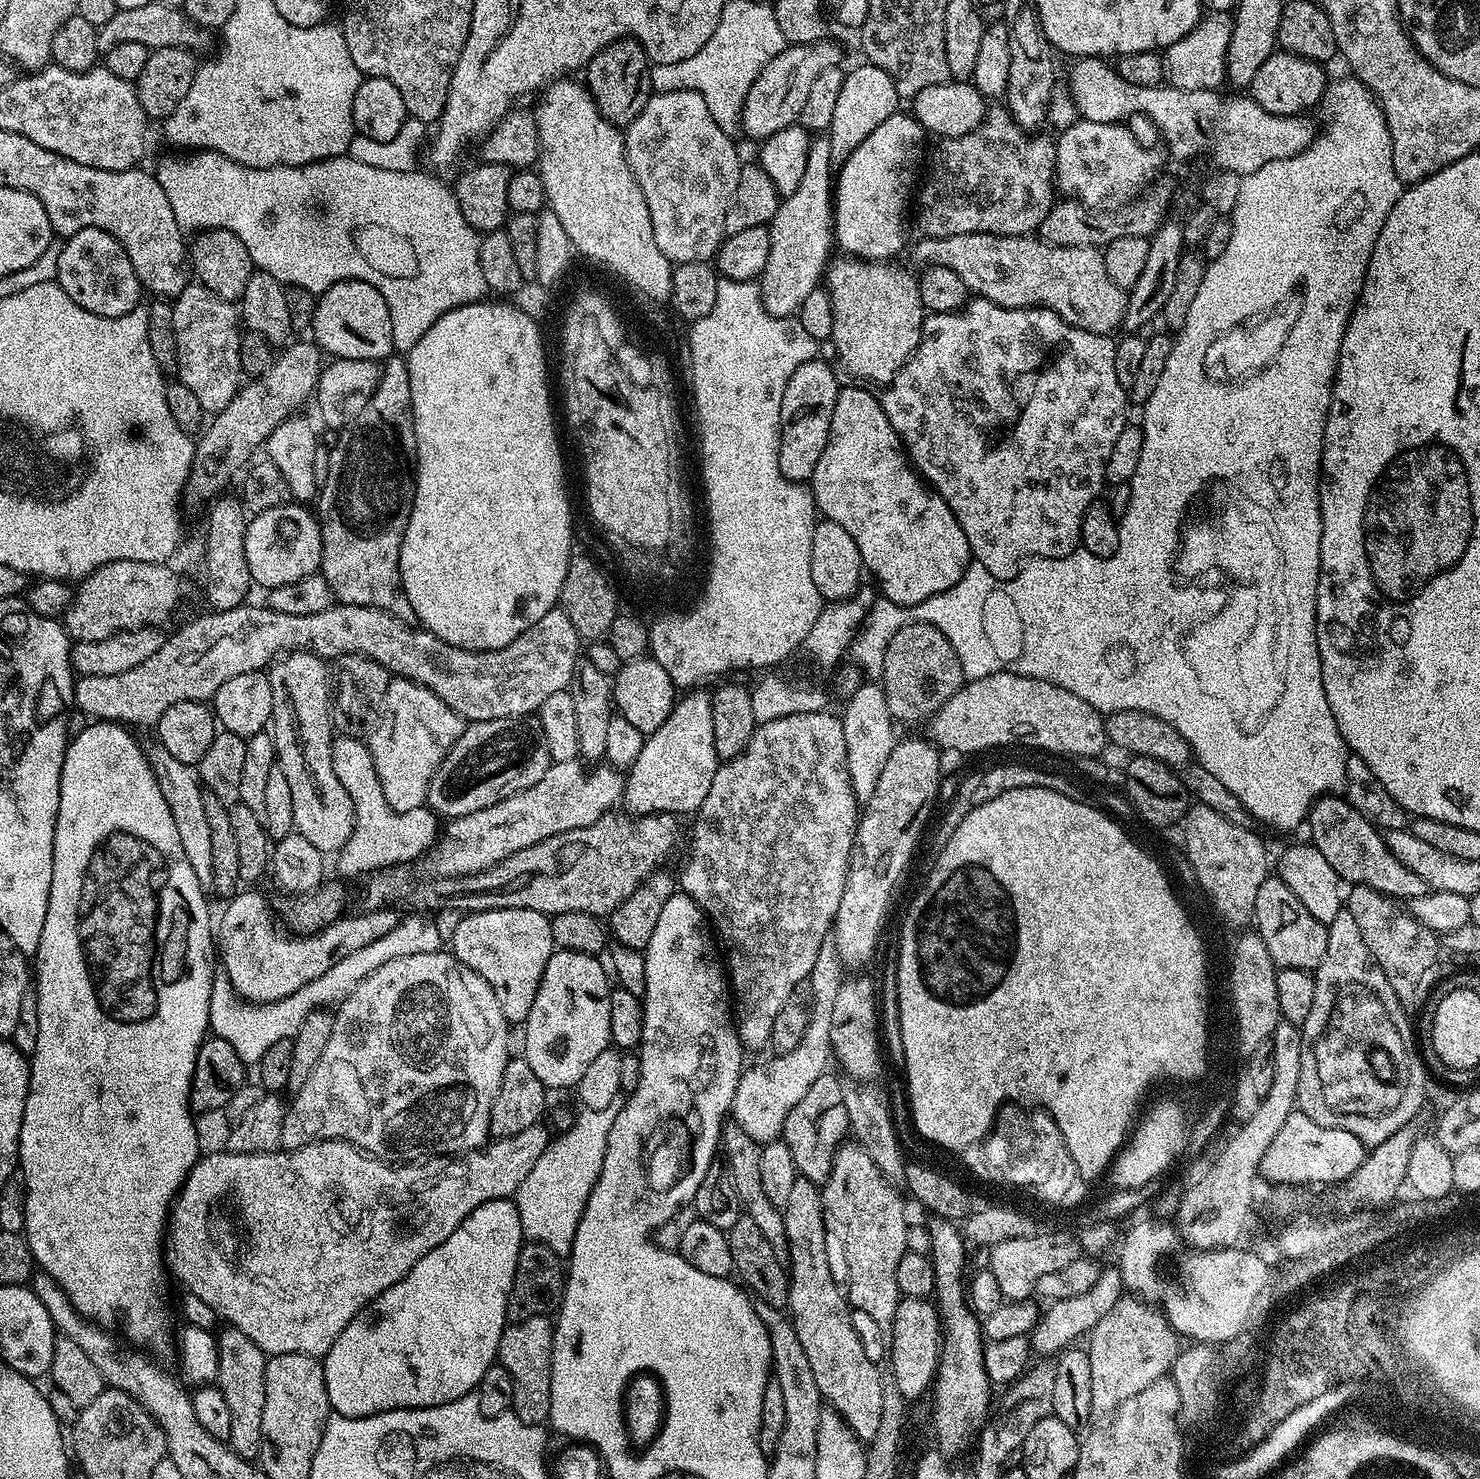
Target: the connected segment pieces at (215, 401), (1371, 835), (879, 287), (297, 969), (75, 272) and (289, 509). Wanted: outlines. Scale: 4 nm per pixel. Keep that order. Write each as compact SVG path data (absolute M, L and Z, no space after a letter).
M190 282L182 294L174 297L174 334L178 338L175 371L178 380L190 388L205 413L223 410L234 398L242 383L240 370L240 337L242 320L233 301L218 298L205 284Z
M1325 794L1315 800L1312 811L1308 813L1306 828L1312 831L1311 844L1322 854L1322 858L1326 858L1326 862L1330 862L1330 866L1334 866L1341 881L1352 886L1365 884L1402 902L1410 902L1429 893L1428 883L1394 858L1381 829L1366 822L1366 818L1355 815L1343 795Z
M840 256L833 259L825 271L824 284L831 298L831 347L836 349L839 363L844 363L856 376L873 380L879 386L891 384L902 366L914 354L920 341L926 309L921 301L917 277L889 261L865 261L857 257Z
M237 891L225 904L228 905L225 906L224 913L218 916L218 960L219 963L220 960L224 963L221 964L222 971L228 976L237 996L253 1004L269 1004L294 994L302 986L330 970L334 962L342 962L342 958L362 950L362 946L370 946L370 942L390 934L390 930L394 930L394 926L398 926L402 918L401 913L388 908L392 906L376 906L368 910L372 912L362 912L358 916L345 914L321 932L289 934L287 931L284 933L276 929L276 920L268 913L268 902L260 892Z
M87 228L86 230L78 230L78 234L67 237L67 239L64 240L62 254L58 258L58 270L56 271L55 281L60 284L62 290L66 290L66 294L70 294L70 298L74 298L74 302L78 306L82 306L82 310L86 310L89 317L92 318L103 318L105 321L110 322L119 316L131 314L141 303L140 292L142 293L142 285L138 274L126 254L126 250L114 237L110 234L106 234L106 230Z
M300 502L274 506L274 510L262 510L248 520L246 530L246 566L250 566L253 585L271 590L278 586L290 586L298 578L317 575L322 562L322 534L320 522L307 512Z

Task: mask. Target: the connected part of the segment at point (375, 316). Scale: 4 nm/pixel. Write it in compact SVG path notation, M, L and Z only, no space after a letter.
M343 280L321 293L317 300L312 316L312 338L323 353L333 359L377 362L393 355L393 323L386 300L376 287L361 280Z

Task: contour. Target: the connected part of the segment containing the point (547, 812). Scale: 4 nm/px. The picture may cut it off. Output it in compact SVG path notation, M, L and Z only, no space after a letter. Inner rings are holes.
M579 759L554 762L546 774L534 782L534 786L507 796L494 806L486 806L486 810L476 810L469 816L449 819L448 837L445 840L443 837L427 853L426 861L432 871L429 873L436 878L478 874L510 858L510 854L526 850L526 846L554 838L554 834L598 822L598 818L621 803L626 776L623 771L611 766L596 766L593 772L584 772L583 766Z

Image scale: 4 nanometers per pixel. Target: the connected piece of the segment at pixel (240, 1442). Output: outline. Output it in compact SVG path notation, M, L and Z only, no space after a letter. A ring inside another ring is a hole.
M231 1326L219 1329L216 1336L218 1372L215 1383L230 1409L230 1434L227 1445L244 1460L255 1461L262 1446L262 1406L266 1406L266 1366L268 1356L242 1330Z

